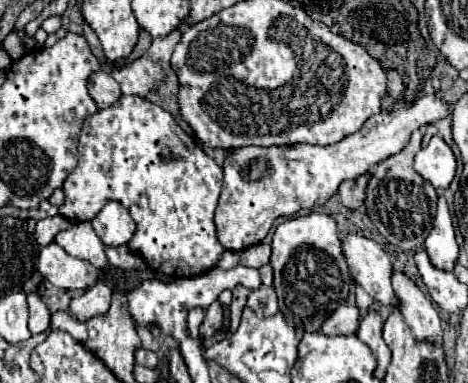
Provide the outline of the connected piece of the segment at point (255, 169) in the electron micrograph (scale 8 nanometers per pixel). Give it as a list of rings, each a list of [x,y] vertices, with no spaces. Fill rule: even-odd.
[[[427,94],[409,108],[401,106],[399,110],[383,110],[381,114],[371,116],[359,132],[331,146],[293,144],[269,148],[243,146],[229,150],[223,164],[223,192],[215,210],[217,240],[225,250],[233,252],[241,252],[263,242],[279,216],[293,216],[303,208],[309,210],[325,204],[343,180],[357,178],[381,160],[397,154],[407,144],[413,130],[437,122],[445,114],[447,104],[435,94]]]

